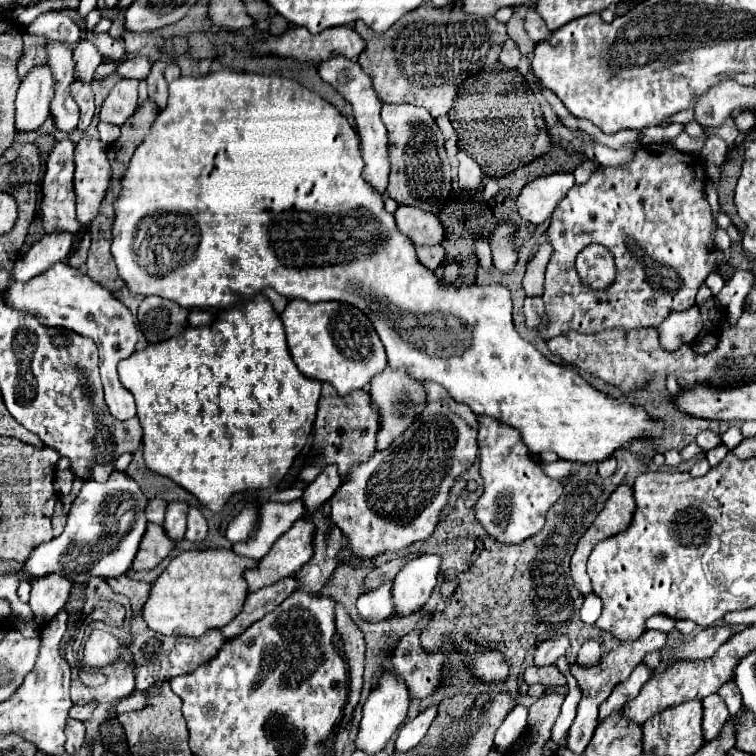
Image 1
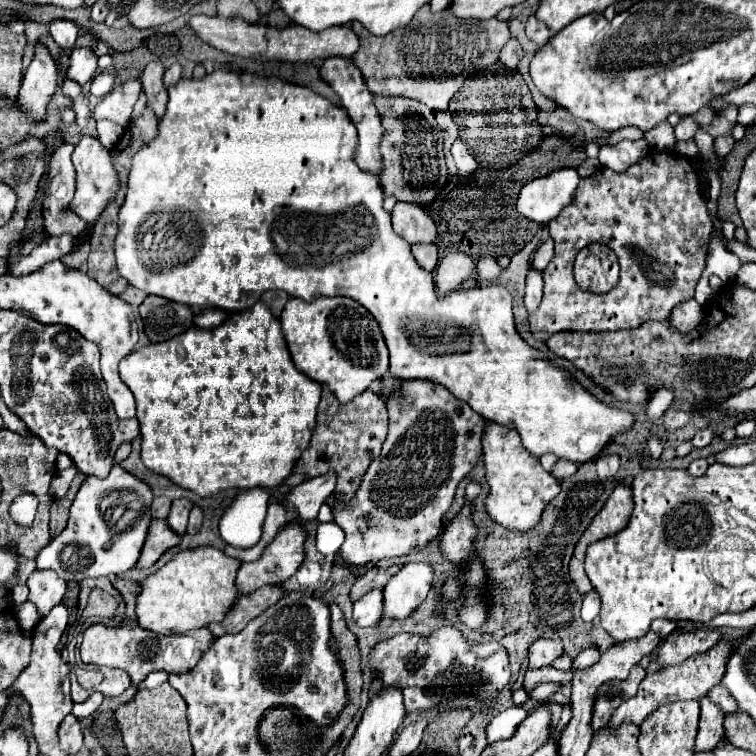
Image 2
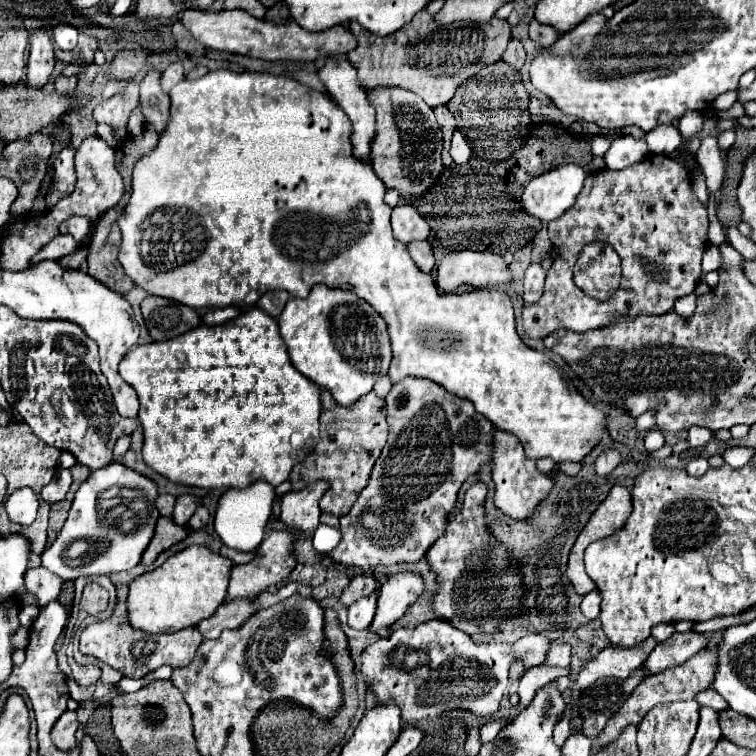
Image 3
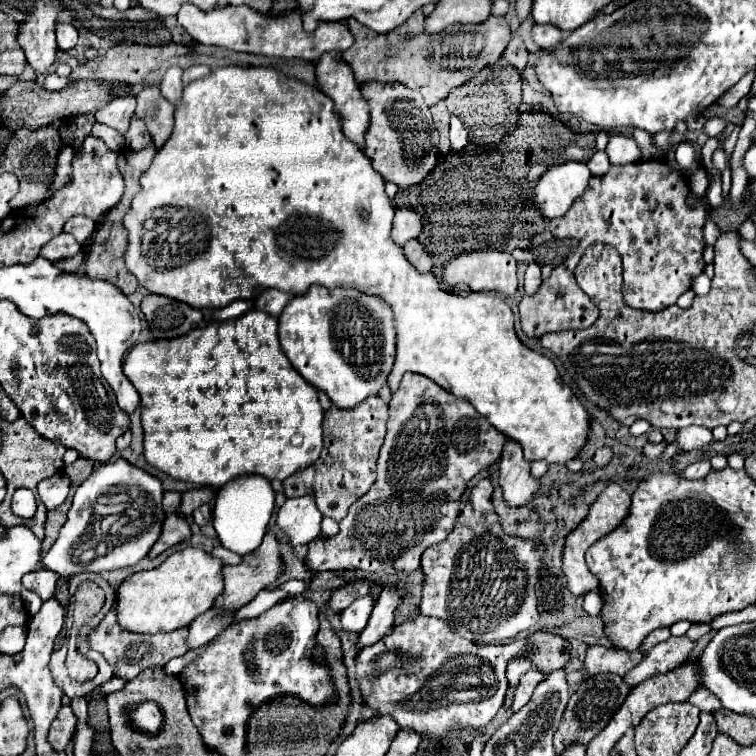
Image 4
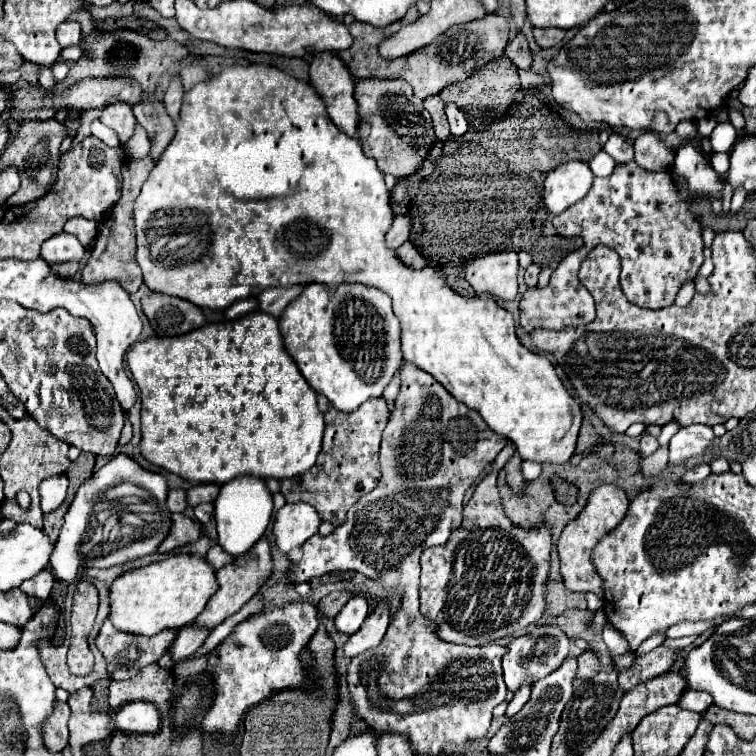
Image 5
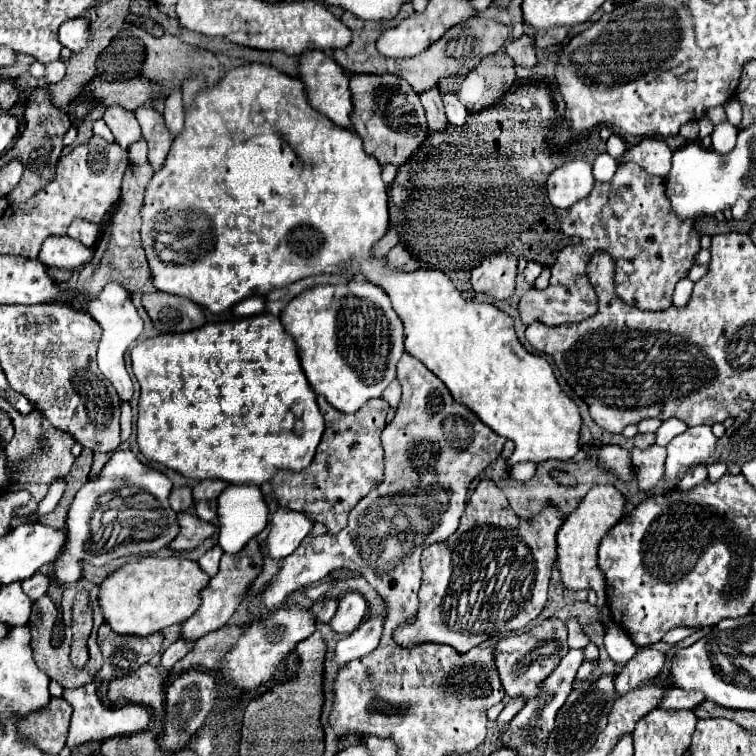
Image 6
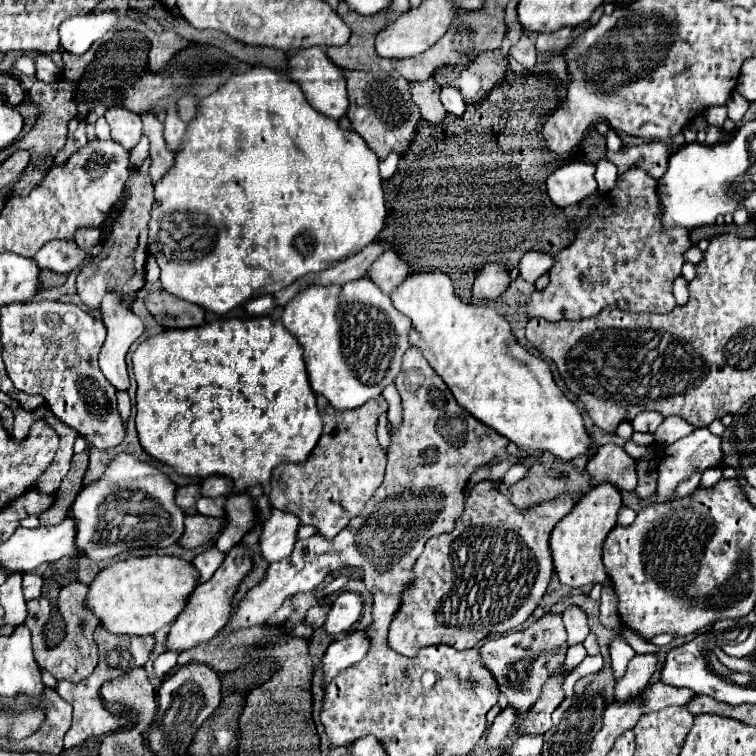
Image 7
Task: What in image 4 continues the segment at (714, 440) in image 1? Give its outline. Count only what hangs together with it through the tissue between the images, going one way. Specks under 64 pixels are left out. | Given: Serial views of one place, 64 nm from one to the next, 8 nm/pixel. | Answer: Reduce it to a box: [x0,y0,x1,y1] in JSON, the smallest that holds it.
[676,426,712,452]

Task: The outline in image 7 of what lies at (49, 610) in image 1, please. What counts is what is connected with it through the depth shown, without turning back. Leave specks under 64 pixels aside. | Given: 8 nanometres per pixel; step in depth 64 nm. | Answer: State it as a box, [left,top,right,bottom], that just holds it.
[24,574,44,600]

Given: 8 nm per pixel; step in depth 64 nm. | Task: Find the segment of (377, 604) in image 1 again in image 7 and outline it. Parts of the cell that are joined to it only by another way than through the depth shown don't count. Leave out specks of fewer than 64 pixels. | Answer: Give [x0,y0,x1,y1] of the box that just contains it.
[324,592,362,634]

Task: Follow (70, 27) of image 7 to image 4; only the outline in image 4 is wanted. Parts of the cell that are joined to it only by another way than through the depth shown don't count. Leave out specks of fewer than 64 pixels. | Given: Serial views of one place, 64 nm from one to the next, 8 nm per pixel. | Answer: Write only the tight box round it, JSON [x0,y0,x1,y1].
[56,24,78,50]

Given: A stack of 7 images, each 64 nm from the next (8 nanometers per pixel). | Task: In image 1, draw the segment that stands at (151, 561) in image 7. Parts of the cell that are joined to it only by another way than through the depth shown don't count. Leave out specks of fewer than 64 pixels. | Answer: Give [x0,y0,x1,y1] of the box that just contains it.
[142,550,258,636]

